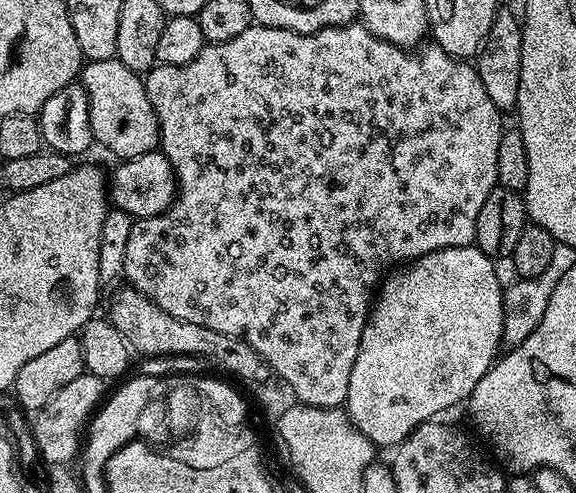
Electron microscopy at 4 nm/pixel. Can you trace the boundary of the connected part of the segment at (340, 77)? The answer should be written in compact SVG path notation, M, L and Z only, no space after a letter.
M355 22L339 28L321 28L318 32L293 32L287 28L251 26L248 30L244 30L244 34L236 34L236 38L228 38L219 44L207 43L206 47L200 50L200 54L196 54L196 58L192 58L192 62L188 62L184 66L158 64L145 73L144 79L148 98L152 102L152 110L158 119L160 151L165 154L168 162L174 167L178 191L174 197L174 203L171 204L167 212L161 212L143 220L135 219L131 223L128 234L128 250L124 250L124 266L122 267L125 283L136 291L143 292L160 310L180 318L183 325L197 326L202 330L220 330L220 334L232 334L236 338L246 340L248 346L252 346L252 350L256 350L256 354L260 354L262 361L270 367L271 373L279 381L292 386L298 402L317 408L342 408L348 398L348 378L352 378L352 366L356 362L356 354L360 350L360 338L366 325L366 317L370 315L372 297L379 287L384 273L391 267L389 264L393 260L402 260L398 262L417 260L419 256L441 248L465 248L473 245L476 234L476 218L480 218L480 206L484 206L484 198L488 198L488 194L492 194L492 190L498 184L496 154L500 150L500 138L504 131L503 113L496 106L496 102L492 102L492 98L488 98L488 94L484 90L484 82L480 82L477 67L465 60L455 60L439 44L433 42L427 43L417 54L404 48L398 48L394 44L389 44L373 36L366 29L365 24Z

